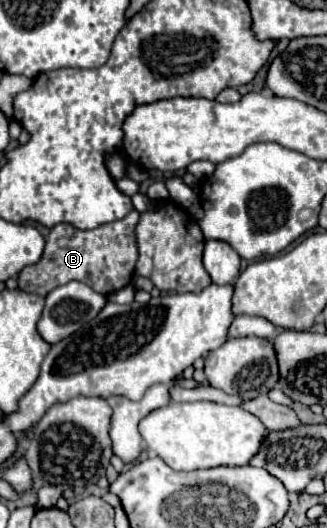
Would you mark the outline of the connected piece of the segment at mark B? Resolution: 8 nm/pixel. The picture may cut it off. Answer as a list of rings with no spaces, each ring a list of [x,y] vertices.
[[[132,210],[122,220],[114,220],[110,224],[102,224],[94,230],[80,230],[72,224],[56,224],[48,238],[42,260],[36,266],[26,266],[18,276],[18,288],[22,292],[46,296],[56,286],[62,286],[70,280],[78,280],[88,284],[92,290],[108,296],[130,282],[130,274],[134,272],[134,264],[138,260],[136,248],[136,224],[140,214]]]

